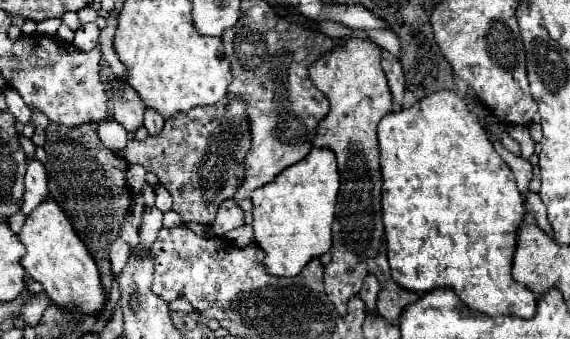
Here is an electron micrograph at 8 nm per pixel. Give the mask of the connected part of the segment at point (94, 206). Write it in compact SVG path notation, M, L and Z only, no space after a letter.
M49 124L47 128L47 178L51 198L61 206L65 216L71 220L77 236L87 248L97 248L97 262L101 262L101 282L105 292L111 290L113 274L109 264L109 246L119 236L121 224L129 214L133 194L127 188L125 172L127 160L113 154L97 136L97 124L81 124L77 128L67 128L59 124Z

